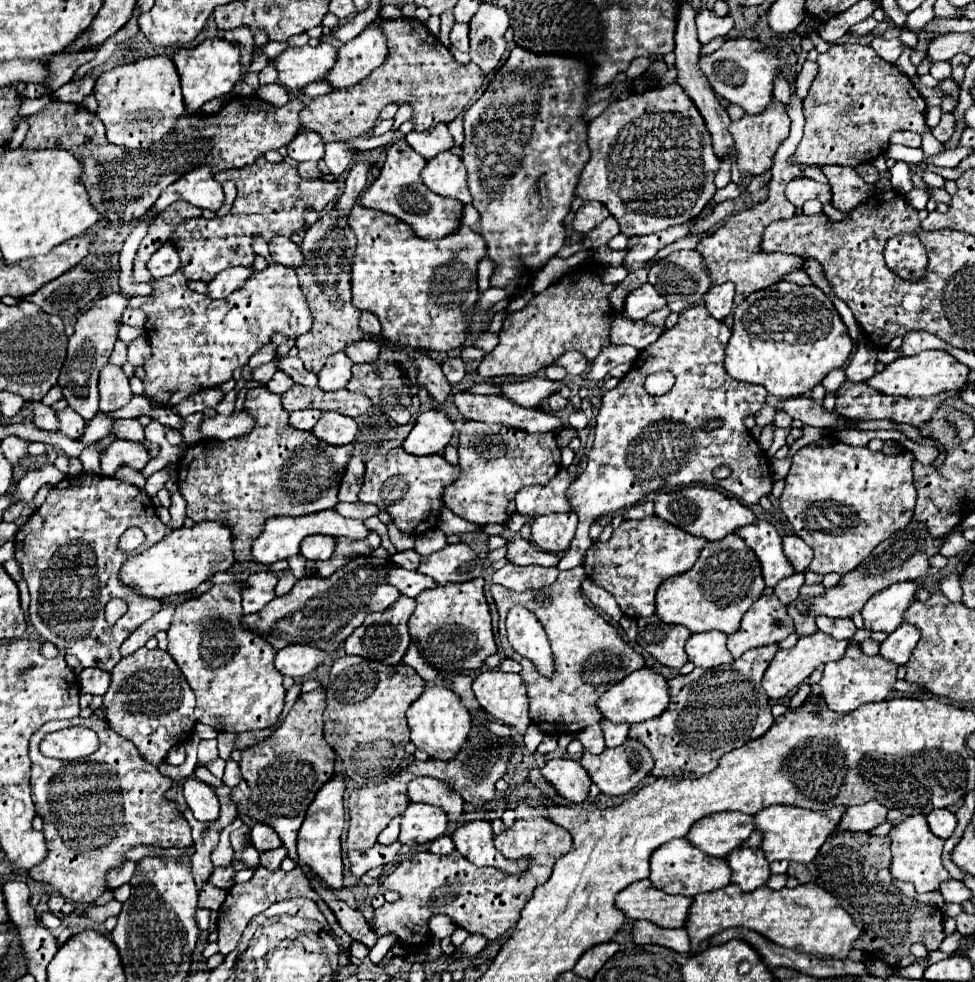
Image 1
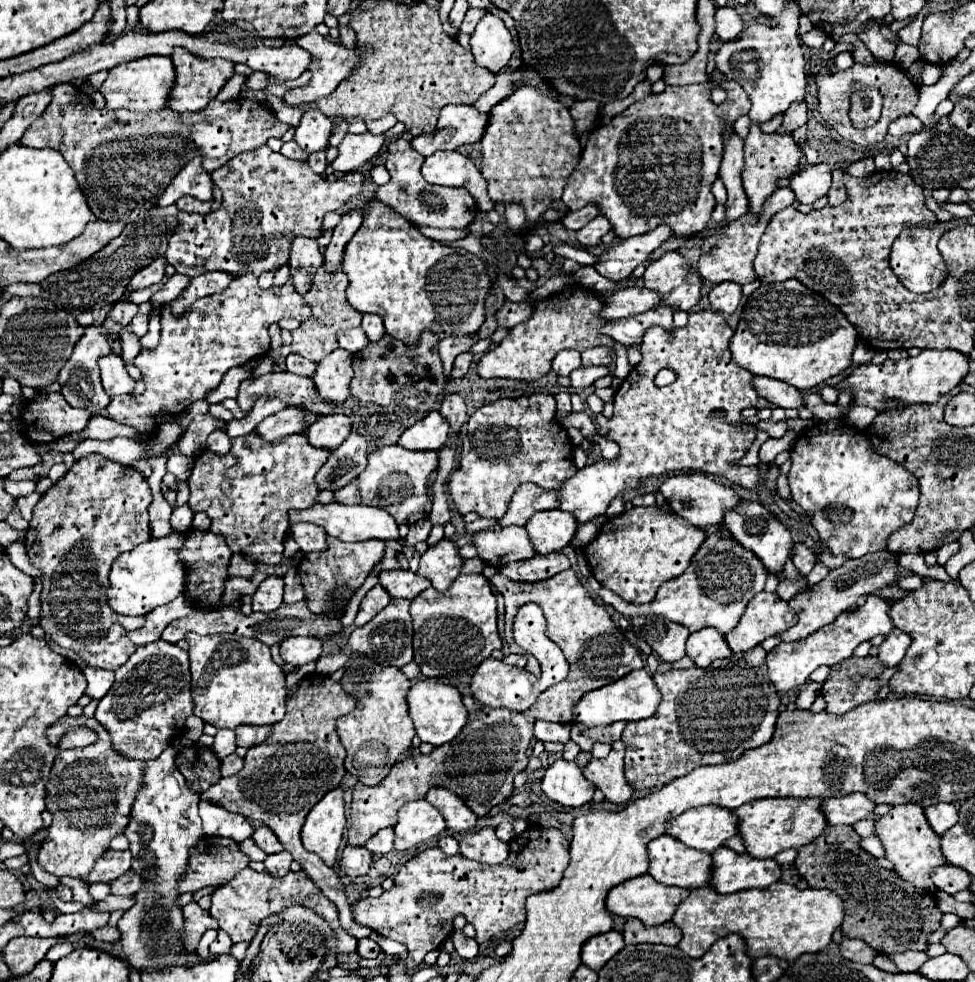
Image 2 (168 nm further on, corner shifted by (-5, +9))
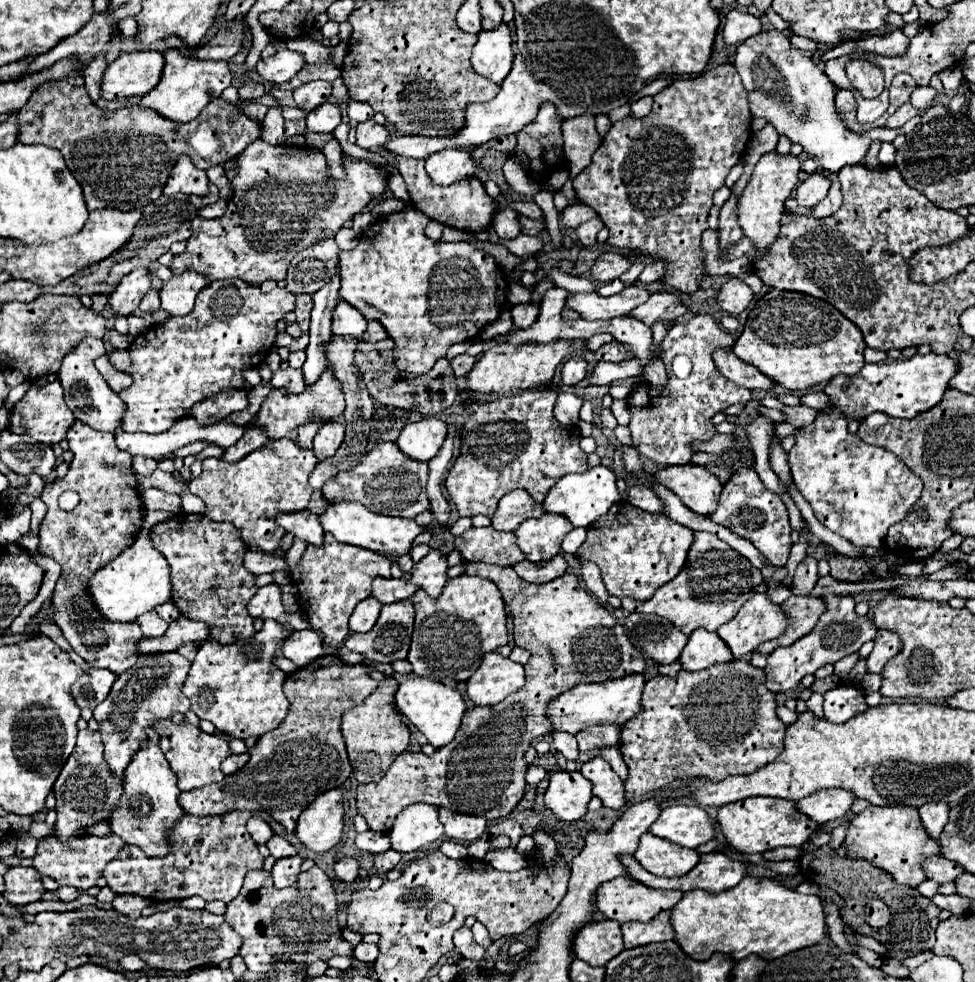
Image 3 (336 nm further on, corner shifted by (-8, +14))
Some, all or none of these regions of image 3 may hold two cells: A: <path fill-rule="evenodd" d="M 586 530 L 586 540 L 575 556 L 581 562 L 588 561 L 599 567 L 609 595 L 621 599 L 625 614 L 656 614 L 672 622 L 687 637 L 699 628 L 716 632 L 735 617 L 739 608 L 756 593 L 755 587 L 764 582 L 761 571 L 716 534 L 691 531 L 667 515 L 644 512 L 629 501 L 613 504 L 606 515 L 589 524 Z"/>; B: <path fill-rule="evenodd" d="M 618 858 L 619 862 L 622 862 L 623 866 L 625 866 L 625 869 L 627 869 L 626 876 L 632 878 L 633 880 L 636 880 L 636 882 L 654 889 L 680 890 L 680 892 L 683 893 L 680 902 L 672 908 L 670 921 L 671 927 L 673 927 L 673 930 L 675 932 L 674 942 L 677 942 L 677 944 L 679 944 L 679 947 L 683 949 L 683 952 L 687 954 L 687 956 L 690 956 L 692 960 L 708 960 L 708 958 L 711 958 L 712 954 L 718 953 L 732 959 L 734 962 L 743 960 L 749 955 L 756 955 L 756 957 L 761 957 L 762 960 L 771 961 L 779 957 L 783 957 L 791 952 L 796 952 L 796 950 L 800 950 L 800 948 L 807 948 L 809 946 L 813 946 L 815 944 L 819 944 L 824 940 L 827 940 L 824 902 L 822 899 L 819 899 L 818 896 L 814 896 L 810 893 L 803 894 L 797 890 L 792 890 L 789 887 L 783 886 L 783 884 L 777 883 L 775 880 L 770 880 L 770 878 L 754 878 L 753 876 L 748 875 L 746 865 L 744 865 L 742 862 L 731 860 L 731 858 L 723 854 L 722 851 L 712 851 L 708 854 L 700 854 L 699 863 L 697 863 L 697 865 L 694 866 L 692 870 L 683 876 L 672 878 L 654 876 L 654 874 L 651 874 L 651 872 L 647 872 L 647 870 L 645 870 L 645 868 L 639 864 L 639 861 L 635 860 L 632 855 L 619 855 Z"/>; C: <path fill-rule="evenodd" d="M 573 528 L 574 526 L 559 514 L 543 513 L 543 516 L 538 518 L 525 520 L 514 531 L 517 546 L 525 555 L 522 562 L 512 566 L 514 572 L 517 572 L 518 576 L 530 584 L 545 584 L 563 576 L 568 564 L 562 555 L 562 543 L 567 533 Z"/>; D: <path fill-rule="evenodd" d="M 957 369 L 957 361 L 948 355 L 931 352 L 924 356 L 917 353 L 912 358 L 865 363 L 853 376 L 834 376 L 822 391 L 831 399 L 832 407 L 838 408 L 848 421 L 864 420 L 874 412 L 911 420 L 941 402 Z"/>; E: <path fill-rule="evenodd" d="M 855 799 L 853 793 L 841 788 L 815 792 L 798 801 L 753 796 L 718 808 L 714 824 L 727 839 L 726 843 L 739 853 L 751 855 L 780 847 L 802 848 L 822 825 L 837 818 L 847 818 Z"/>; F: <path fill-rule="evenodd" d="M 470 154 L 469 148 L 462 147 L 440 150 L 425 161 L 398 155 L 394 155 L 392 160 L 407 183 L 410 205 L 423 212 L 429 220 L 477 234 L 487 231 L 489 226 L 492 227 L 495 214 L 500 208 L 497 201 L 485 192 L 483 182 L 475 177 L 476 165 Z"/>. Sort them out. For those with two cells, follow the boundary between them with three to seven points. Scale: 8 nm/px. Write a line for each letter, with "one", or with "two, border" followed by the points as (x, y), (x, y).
A: two, border (694, 531), (684, 564), (669, 581), (645, 600), (630, 597), (621, 599)
B: two, border (747, 875), (735, 885), (718, 892), (698, 888), (683, 893)
C: two, border (561, 553), (557, 553), (551, 559), (536, 563), (525, 559)
D: one
E: two, border (795, 801), (795, 807), (812, 819), (819, 829)
F: two, border (424, 161), (424, 170), (436, 183), (448, 184), (465, 177), (474, 177)

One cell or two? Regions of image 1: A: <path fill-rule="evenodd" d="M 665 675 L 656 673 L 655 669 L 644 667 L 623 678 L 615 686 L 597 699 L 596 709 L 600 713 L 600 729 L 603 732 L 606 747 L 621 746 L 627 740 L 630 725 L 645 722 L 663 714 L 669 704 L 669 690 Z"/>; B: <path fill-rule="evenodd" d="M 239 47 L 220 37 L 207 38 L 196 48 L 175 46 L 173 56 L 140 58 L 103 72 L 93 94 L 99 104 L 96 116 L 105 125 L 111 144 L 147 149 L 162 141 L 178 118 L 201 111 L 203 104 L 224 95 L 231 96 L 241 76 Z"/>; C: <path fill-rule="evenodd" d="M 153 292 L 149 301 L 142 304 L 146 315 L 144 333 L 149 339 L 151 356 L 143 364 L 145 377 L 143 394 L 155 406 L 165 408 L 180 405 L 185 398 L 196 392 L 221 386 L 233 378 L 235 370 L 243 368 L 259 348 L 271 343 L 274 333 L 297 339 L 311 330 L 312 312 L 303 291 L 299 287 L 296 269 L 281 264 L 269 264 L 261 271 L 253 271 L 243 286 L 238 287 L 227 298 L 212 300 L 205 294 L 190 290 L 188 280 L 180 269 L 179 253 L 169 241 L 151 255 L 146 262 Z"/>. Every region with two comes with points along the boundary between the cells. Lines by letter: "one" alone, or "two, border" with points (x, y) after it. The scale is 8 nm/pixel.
A: two, border (602, 719), (607, 719), (614, 723), (623, 722), (629, 725)
B: two, border (170, 58), (177, 72), (182, 102), (187, 112)
C: two, border (179, 269), (157, 280), (151, 279)

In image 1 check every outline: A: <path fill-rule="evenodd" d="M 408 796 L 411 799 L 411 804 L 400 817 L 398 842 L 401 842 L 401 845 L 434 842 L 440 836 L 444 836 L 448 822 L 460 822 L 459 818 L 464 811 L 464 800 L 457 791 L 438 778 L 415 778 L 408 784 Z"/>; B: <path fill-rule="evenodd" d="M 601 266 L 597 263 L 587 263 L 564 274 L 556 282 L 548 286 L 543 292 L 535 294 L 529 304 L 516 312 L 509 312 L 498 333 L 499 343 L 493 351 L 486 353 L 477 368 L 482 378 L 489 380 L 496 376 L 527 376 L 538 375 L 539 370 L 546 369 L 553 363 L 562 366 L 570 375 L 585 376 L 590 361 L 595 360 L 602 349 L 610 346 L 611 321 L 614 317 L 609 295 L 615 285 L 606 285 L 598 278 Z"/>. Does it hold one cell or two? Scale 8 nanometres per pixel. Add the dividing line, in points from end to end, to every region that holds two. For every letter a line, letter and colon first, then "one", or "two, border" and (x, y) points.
A: two, border (411, 802), (436, 805), (448, 821)
B: two, border (590, 360), (577, 349), (570, 349), (563, 353), (556, 362)

